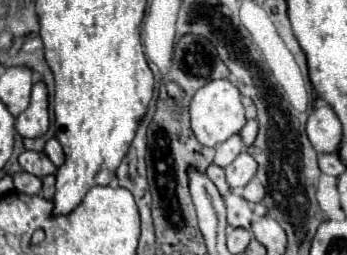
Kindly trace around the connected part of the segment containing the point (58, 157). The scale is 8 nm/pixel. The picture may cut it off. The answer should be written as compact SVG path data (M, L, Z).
M51 138L51 140L45 144L45 150L43 150L43 152L51 158L51 162L53 162L57 168L65 162L65 154L63 154L63 148L61 148L61 144L59 144L57 138Z

